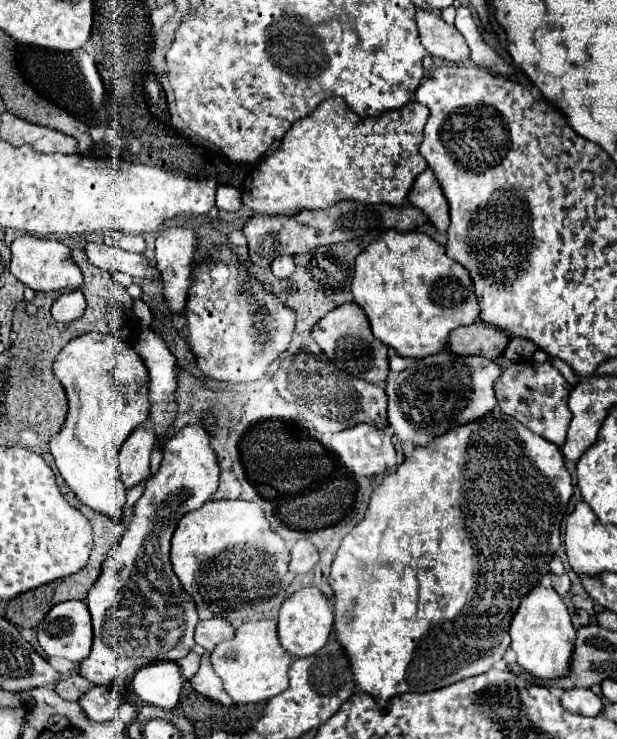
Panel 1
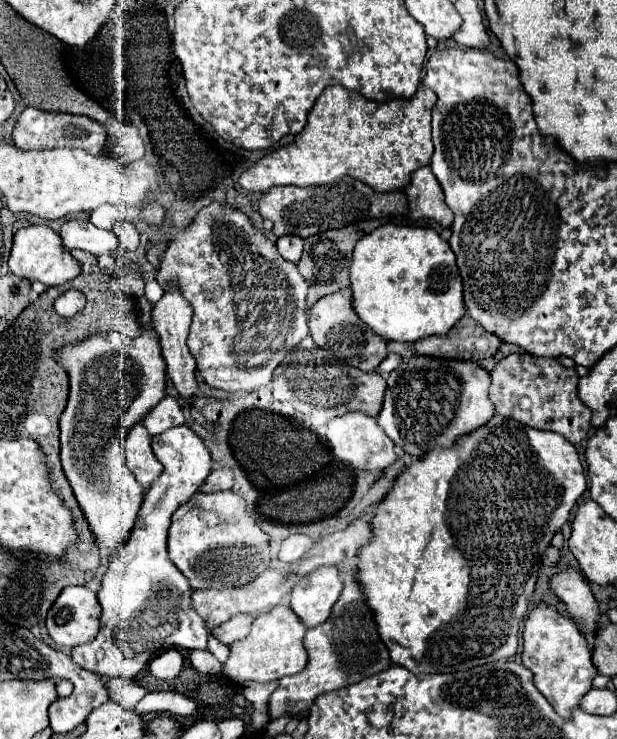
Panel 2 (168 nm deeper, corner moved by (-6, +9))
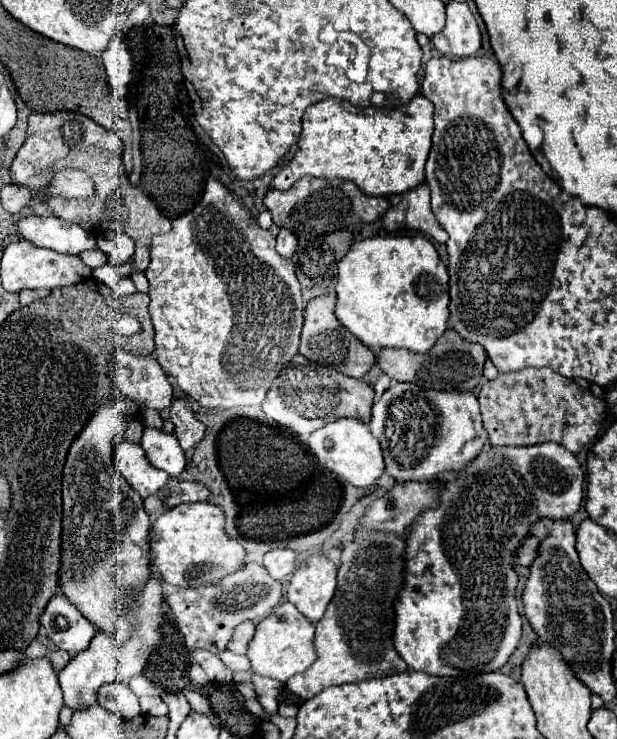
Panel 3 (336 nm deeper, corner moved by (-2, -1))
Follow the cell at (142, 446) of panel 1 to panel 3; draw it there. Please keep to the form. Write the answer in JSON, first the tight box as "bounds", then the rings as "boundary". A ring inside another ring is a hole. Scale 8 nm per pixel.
{"bounds":[114,442,170,498],"boundary":[[[120,442],[114,448],[114,464],[116,464],[118,472],[122,474],[122,478],[142,498],[156,494],[160,488],[166,486],[166,482],[170,478],[168,474],[164,474],[164,470],[158,470],[148,462],[140,444]]]}

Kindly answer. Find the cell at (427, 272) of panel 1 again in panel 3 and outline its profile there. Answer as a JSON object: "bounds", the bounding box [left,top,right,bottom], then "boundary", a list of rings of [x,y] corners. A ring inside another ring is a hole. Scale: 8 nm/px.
{"bounds":[336,236,448,352],"boundary":[[[374,236],[354,242],[348,254],[338,262],[336,318],[368,348],[406,348],[426,352],[448,328],[448,270],[436,248],[424,236]]]}

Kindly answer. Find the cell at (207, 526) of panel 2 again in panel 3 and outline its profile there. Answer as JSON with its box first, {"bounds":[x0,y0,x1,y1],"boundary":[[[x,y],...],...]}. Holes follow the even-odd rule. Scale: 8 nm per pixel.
{"bounds":[150,502,244,586],"boundary":[[[196,502],[196,504],[178,504],[166,510],[152,526],[150,534],[150,550],[152,550],[152,564],[162,574],[162,578],[176,586],[202,586],[204,582],[218,582],[220,578],[236,572],[244,560],[244,548],[224,532],[226,516],[224,512],[210,504],[210,502]]]}

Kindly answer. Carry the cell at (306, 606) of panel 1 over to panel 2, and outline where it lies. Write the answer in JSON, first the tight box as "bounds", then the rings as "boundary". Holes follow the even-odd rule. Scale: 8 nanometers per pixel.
{"bounds":[290,566,344,628],"boundary":[[[322,566],[296,584],[290,608],[306,628],[316,628],[330,618],[342,588],[344,584],[338,578],[338,570],[334,566]]]}

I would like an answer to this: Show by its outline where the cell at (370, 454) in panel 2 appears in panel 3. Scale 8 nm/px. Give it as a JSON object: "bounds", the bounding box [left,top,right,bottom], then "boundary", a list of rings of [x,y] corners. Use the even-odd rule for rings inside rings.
{"bounds":[292,418,384,486],"boundary":[[[340,418],[336,422],[330,422],[328,426],[316,430],[316,432],[293,433],[292,436],[309,435],[308,446],[312,454],[318,458],[322,466],[326,466],[332,474],[344,478],[352,486],[372,486],[384,472],[384,460],[382,460],[382,448],[380,442],[370,434],[368,424],[354,420],[354,418]]]}

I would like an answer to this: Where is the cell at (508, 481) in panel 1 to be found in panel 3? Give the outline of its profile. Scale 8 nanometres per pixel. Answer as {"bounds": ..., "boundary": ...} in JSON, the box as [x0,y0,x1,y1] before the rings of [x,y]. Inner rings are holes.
{"bounds":[394,442,584,676],"boundary":[[[546,442],[540,446],[486,446],[482,454],[472,460],[462,472],[458,472],[456,480],[452,480],[452,486],[448,494],[444,494],[444,502],[440,504],[440,510],[428,510],[420,522],[412,524],[412,530],[408,534],[408,562],[406,562],[406,588],[400,592],[400,598],[396,600],[396,626],[394,626],[394,646],[398,654],[404,658],[408,668],[426,672],[432,676],[476,676],[482,672],[494,672],[500,670],[512,652],[516,650],[520,642],[522,632],[522,618],[518,614],[518,602],[514,598],[514,590],[518,584],[518,574],[512,568],[512,562],[516,560],[516,548],[520,542],[530,534],[530,524],[538,518],[572,518],[582,502],[584,496],[584,472],[576,460],[576,456],[566,450],[560,444]]]}

